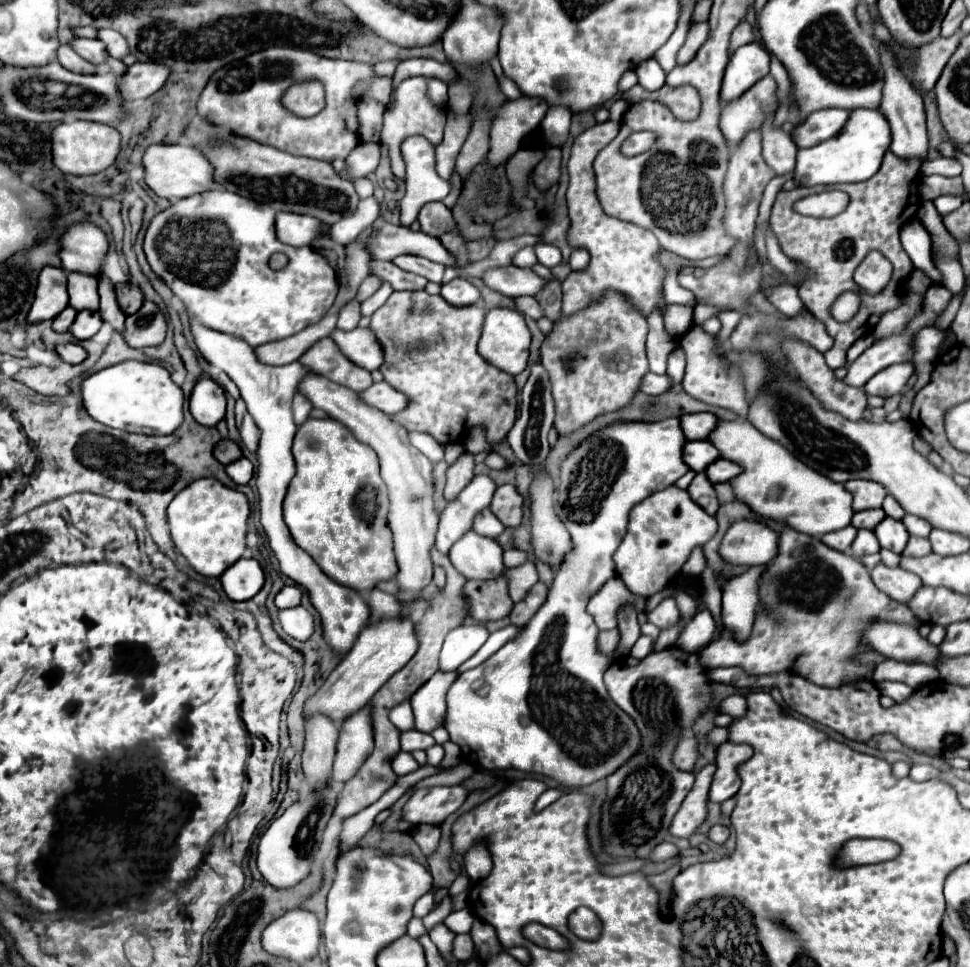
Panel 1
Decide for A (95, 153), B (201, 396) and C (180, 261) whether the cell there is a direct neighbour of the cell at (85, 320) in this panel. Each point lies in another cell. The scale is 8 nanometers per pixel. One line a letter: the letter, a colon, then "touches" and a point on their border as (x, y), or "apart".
A: apart
B: apart
C: apart

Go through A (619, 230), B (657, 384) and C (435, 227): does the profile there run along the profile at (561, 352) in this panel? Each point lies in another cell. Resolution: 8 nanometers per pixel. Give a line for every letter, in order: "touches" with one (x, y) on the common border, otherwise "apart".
A: touches (600, 296)
B: touches (641, 380)
C: apart

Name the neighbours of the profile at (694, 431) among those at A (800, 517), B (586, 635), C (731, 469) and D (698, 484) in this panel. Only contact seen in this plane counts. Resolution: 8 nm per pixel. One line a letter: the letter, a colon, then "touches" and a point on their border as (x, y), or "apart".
A: touches (714, 428)
B: touches (681, 429)
C: apart
D: apart

